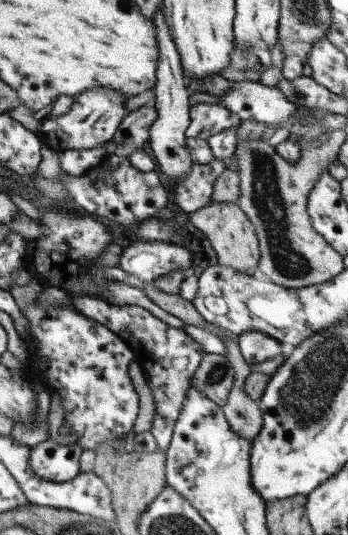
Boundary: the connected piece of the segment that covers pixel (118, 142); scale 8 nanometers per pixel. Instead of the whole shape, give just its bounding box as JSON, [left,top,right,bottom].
[103,103,156,157]

